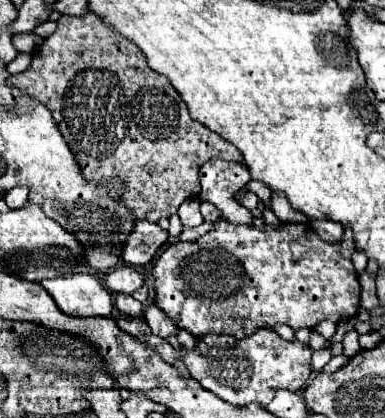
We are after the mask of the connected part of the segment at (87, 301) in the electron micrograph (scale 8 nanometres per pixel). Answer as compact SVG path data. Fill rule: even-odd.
M73 274L43 280L41 286L53 296L57 306L71 316L109 316L113 310L111 294L97 276Z

